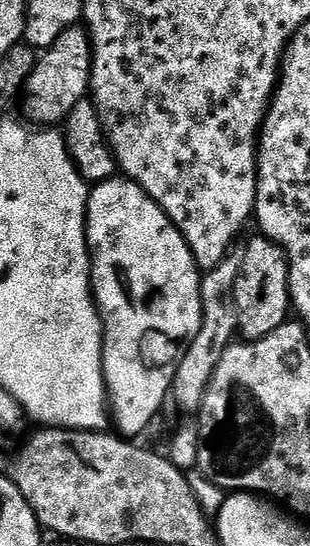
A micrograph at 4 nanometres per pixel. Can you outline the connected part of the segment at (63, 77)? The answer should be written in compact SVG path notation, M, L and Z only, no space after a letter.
M81 24L67 28L67 32L63 32L63 36L59 36L59 40L55 40L55 44L38 57L31 76L25 81L19 102L19 106L25 109L24 117L37 128L60 127L71 108L90 93L92 71L93 44L89 40L88 29Z

